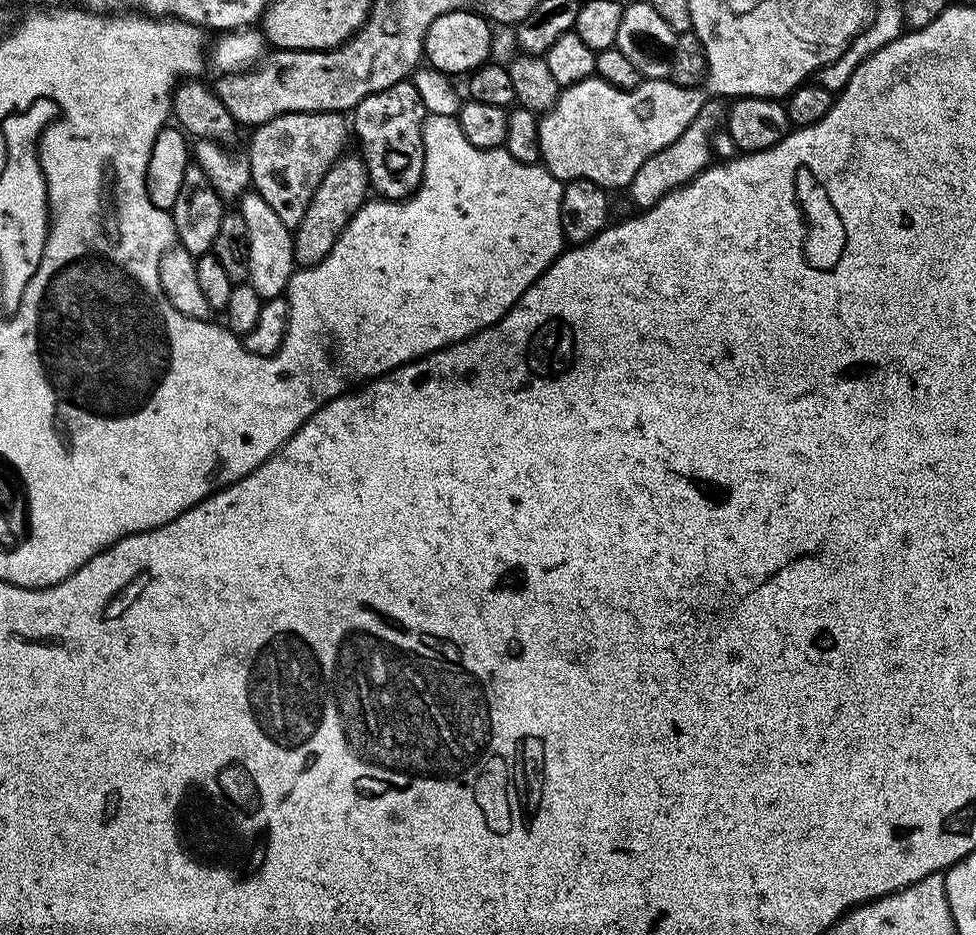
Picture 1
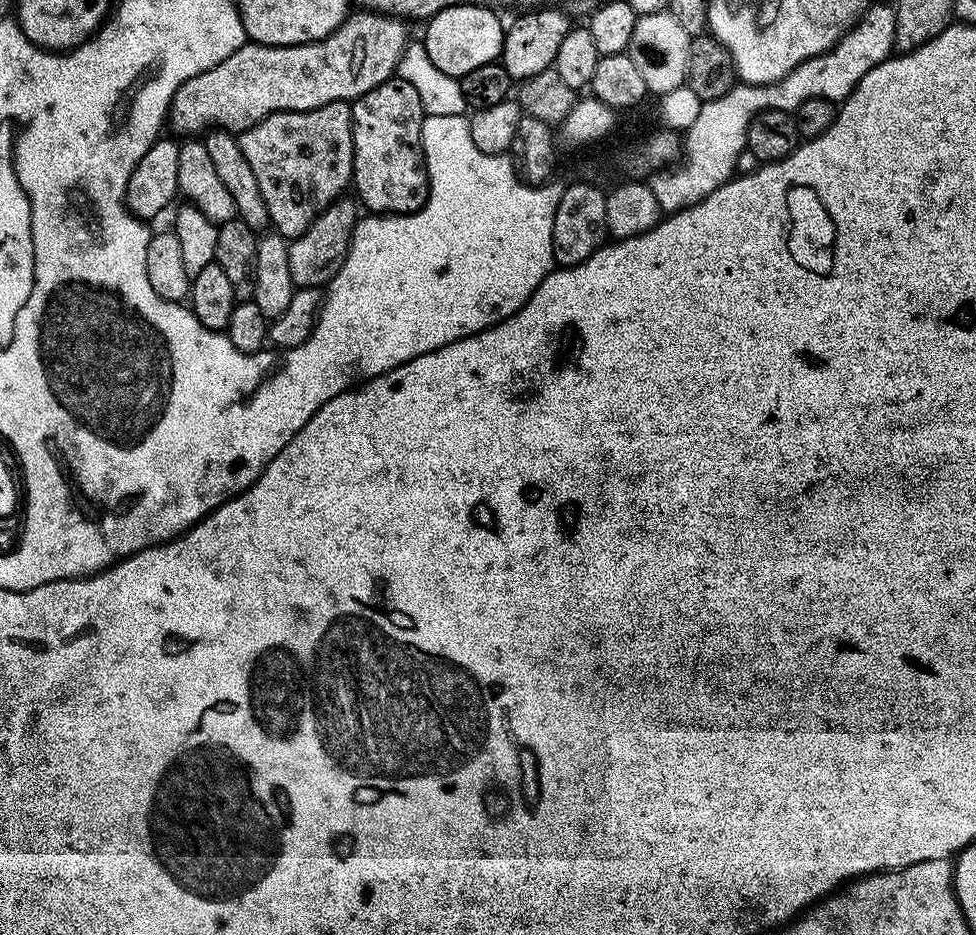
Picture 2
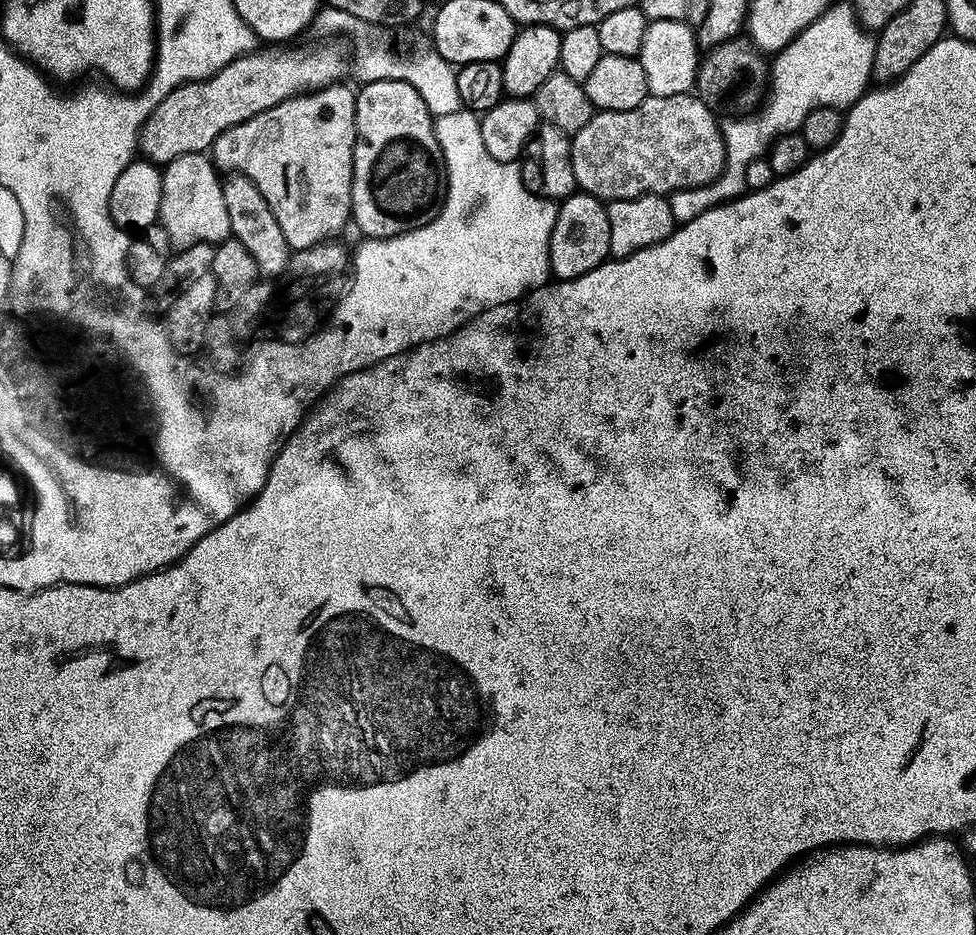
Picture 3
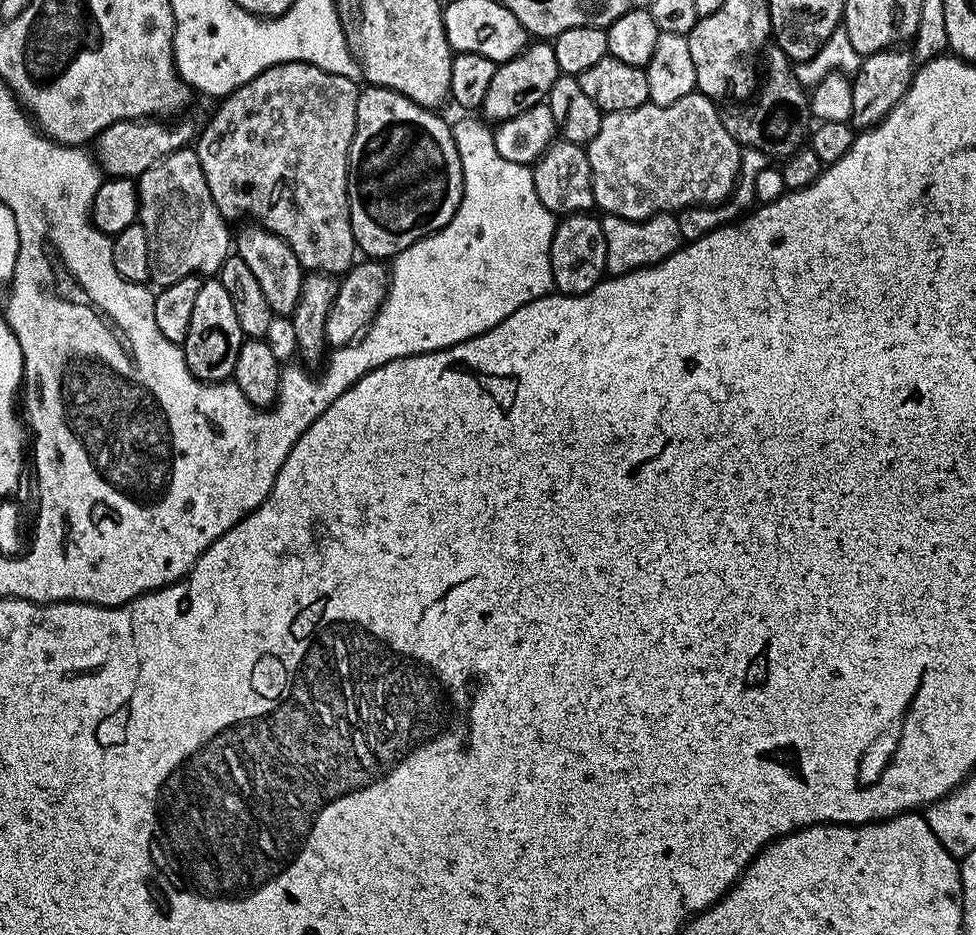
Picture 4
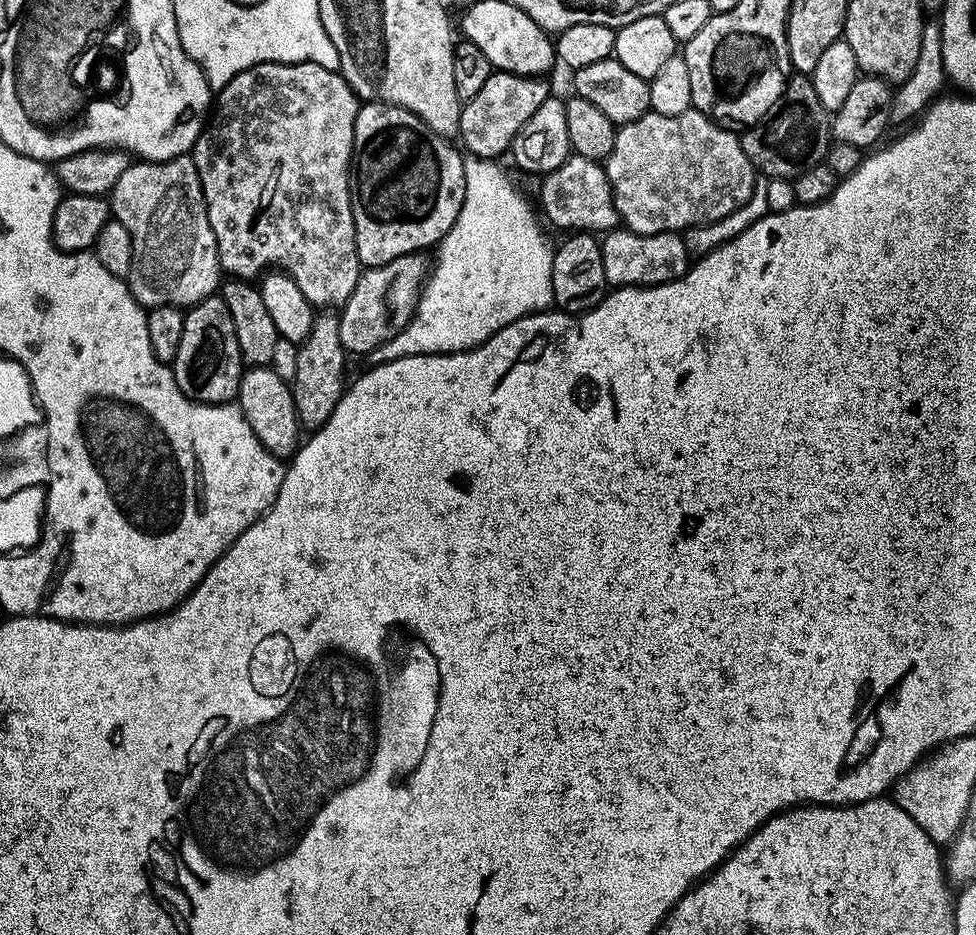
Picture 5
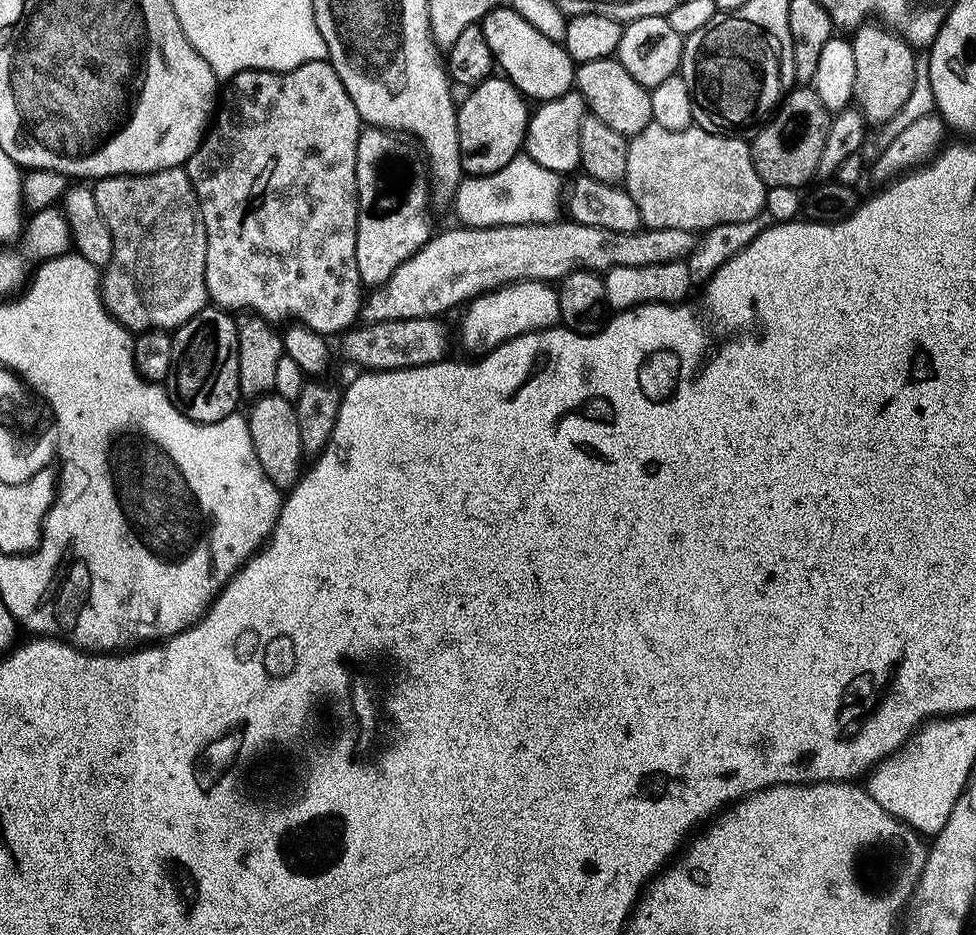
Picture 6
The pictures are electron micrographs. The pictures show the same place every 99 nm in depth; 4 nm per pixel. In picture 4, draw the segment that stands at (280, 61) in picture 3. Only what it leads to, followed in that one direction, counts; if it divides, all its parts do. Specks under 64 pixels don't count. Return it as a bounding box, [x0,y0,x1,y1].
[94,118,198,180]

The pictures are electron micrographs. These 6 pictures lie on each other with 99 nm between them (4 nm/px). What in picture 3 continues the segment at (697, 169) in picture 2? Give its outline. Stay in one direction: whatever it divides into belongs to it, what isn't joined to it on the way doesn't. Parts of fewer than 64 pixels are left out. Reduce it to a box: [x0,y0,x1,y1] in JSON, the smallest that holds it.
[706,3,875,205]

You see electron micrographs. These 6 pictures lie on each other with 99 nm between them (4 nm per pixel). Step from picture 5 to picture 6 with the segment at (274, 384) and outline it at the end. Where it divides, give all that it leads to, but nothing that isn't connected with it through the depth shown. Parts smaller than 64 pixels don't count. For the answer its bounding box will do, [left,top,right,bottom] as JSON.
[246,395,304,492]

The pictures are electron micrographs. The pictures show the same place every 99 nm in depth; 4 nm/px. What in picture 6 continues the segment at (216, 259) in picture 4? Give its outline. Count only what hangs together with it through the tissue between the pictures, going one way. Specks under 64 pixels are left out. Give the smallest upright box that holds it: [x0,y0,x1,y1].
[91,167,210,334]

